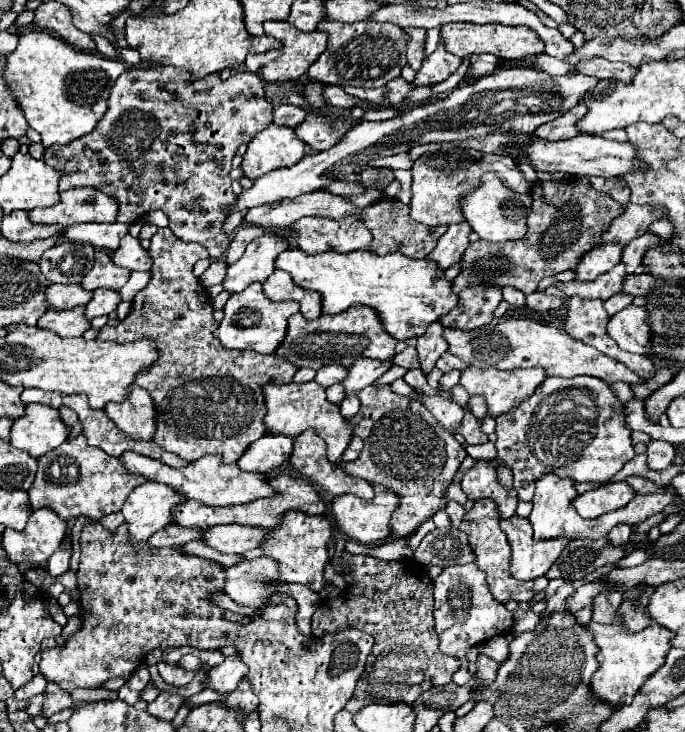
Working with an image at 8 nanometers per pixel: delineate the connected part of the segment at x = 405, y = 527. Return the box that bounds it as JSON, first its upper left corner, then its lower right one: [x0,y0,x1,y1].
[337,386,463,540]

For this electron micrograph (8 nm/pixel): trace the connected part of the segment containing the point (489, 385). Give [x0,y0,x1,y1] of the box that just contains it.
[461,366,545,418]

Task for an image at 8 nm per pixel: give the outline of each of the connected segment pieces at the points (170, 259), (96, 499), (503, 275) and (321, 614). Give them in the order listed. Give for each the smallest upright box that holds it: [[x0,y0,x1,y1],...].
[[97,228,297,464],[29,434,145,522],[453,178,621,294],[313,550,461,714]]

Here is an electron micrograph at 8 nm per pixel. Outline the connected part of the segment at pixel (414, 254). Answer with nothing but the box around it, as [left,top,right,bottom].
[363,198,445,258]

